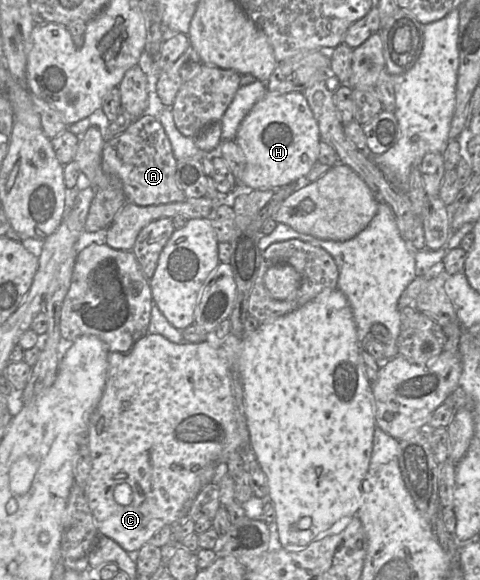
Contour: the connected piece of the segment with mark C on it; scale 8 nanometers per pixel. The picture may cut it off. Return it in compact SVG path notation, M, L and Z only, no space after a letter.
M147 333L126 352L113 351L108 354L108 369L103 393L90 418L88 428L89 449L92 468L84 489L89 507L95 518L99 536L116 541L125 551L136 554L150 542L154 534L164 525L171 524L183 511L186 502L194 502L203 487L218 482L218 475L227 472L226 461L240 447L240 434L235 420L235 396L232 390L232 367L213 338L201 343L173 343L159 334Z

